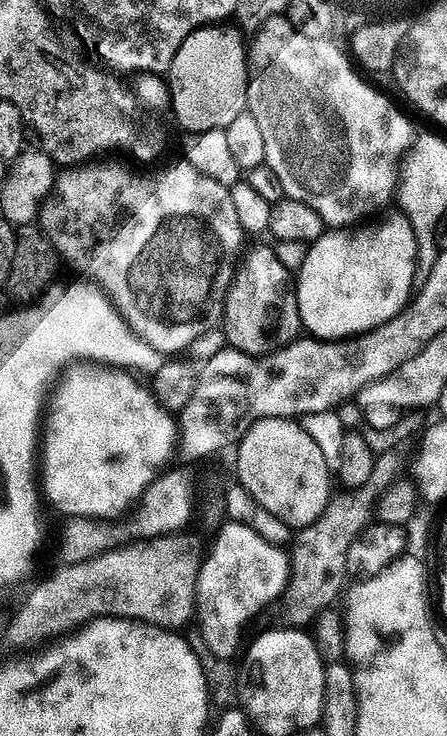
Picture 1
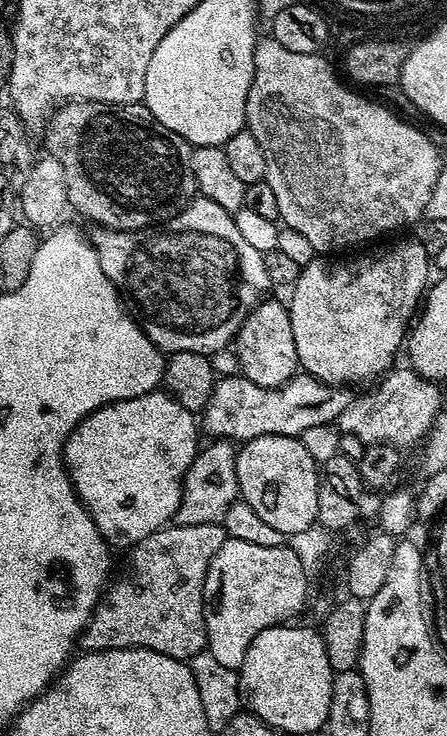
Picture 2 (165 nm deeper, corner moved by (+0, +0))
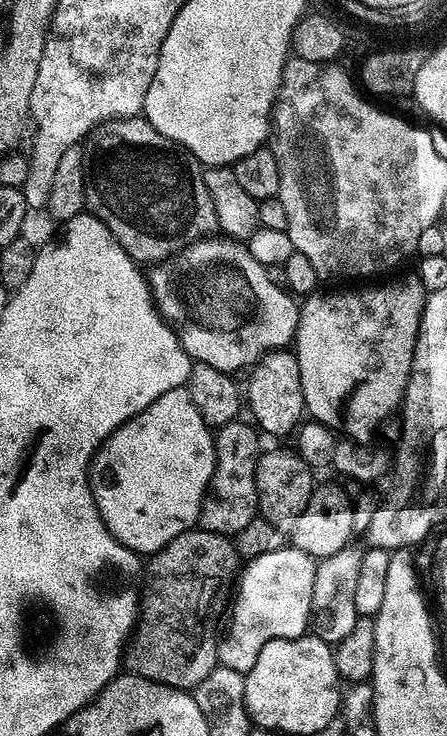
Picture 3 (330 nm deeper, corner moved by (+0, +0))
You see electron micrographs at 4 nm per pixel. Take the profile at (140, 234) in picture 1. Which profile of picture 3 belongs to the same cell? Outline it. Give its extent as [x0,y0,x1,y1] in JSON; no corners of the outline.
[150,238,300,374]

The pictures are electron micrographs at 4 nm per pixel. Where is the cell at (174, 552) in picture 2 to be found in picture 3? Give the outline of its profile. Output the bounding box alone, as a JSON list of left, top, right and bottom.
[122,527,238,690]

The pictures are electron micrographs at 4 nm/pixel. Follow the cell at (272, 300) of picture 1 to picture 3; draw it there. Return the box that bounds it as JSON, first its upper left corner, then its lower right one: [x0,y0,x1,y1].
[246,350,306,437]

